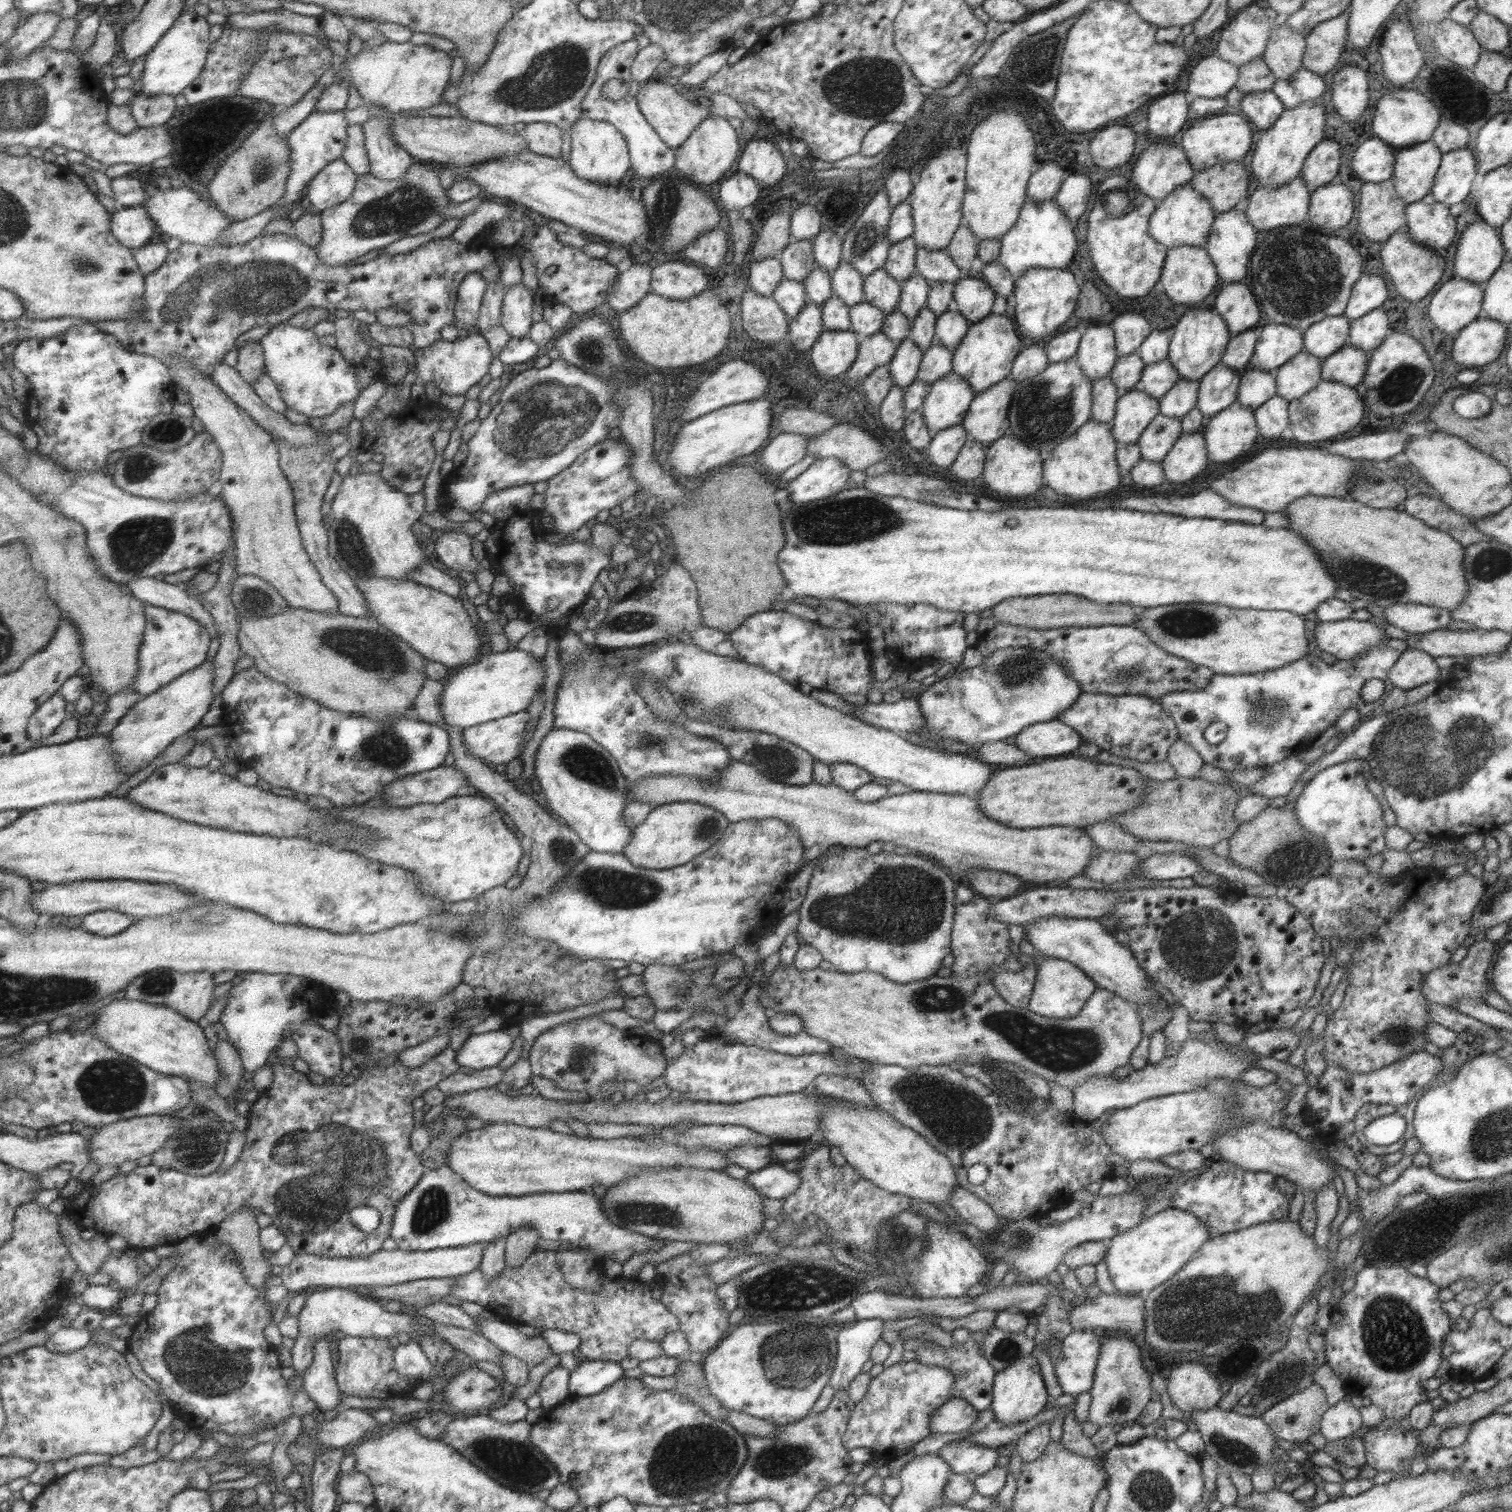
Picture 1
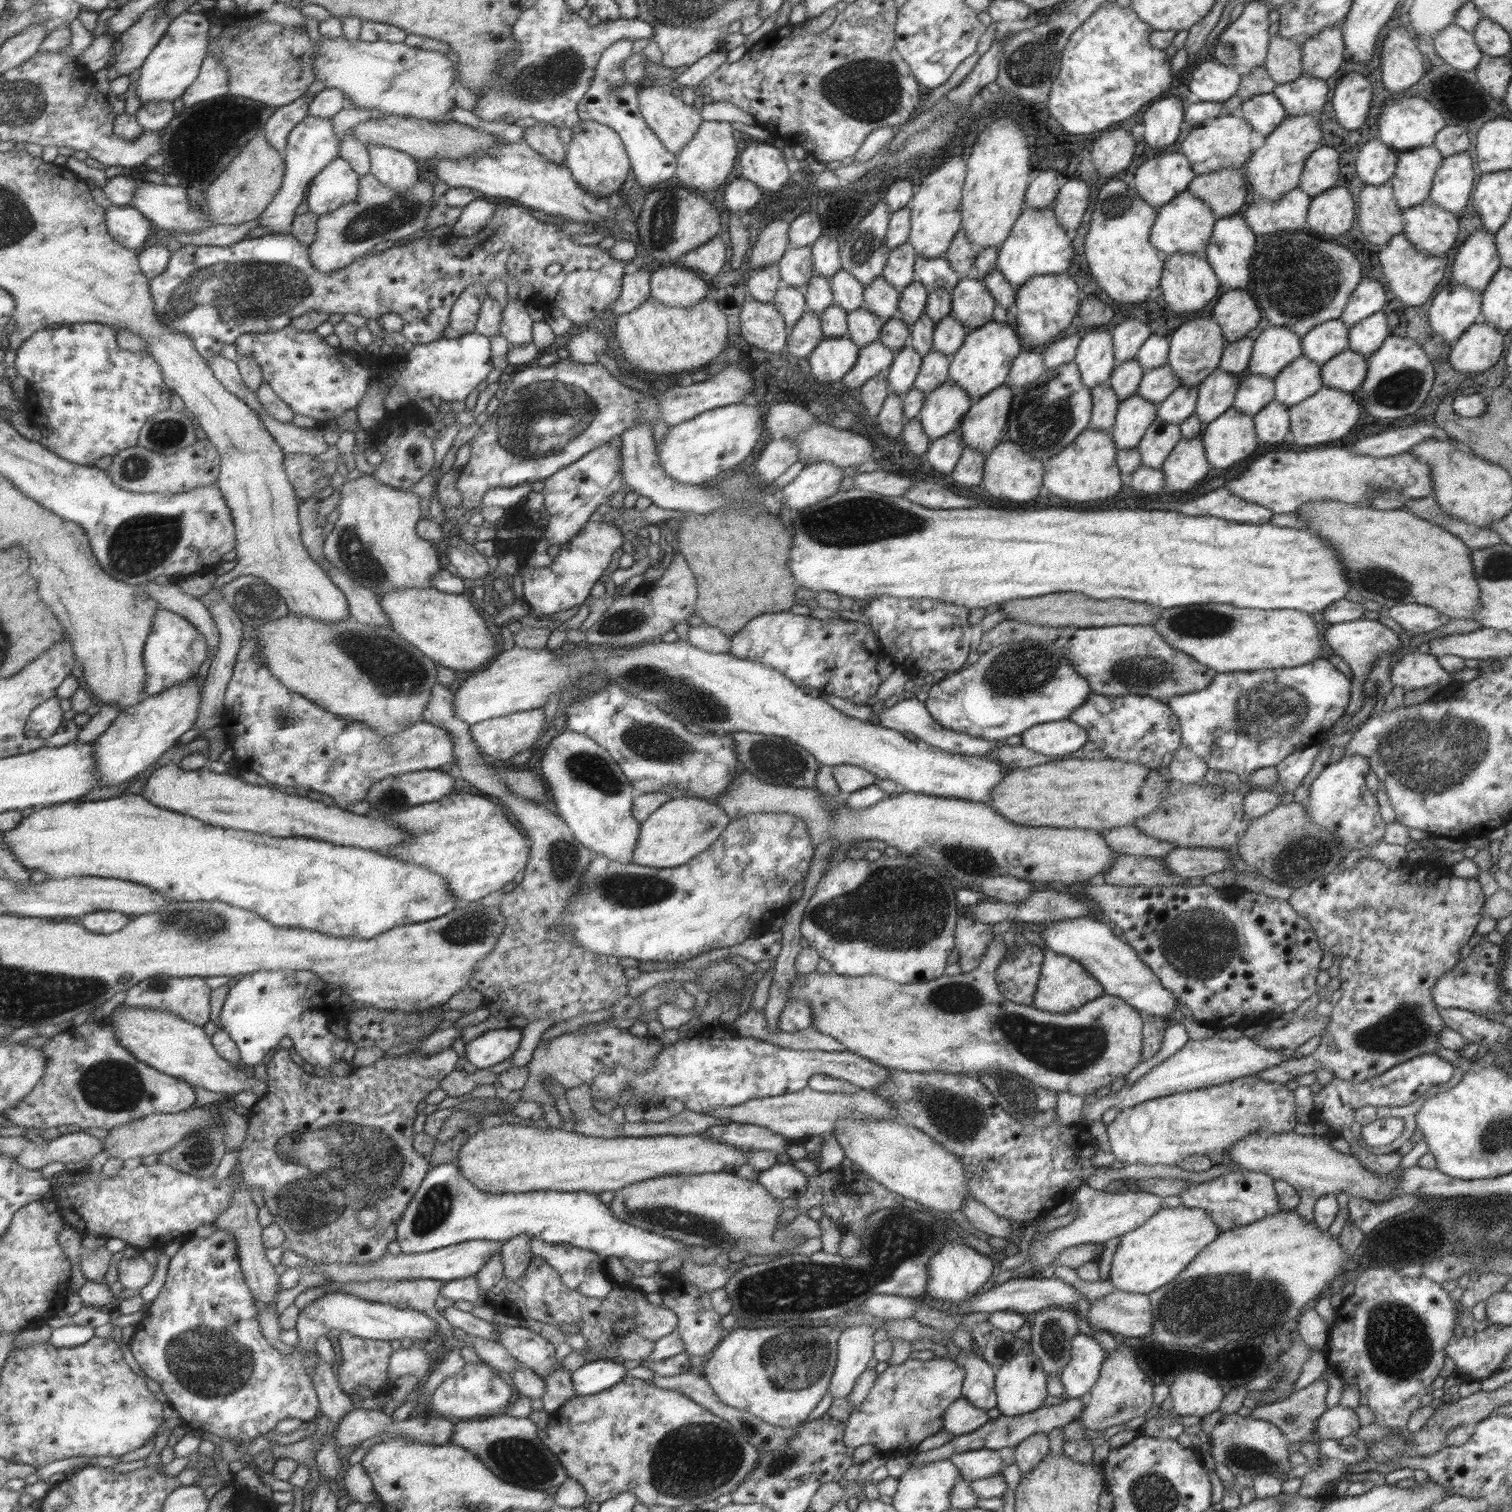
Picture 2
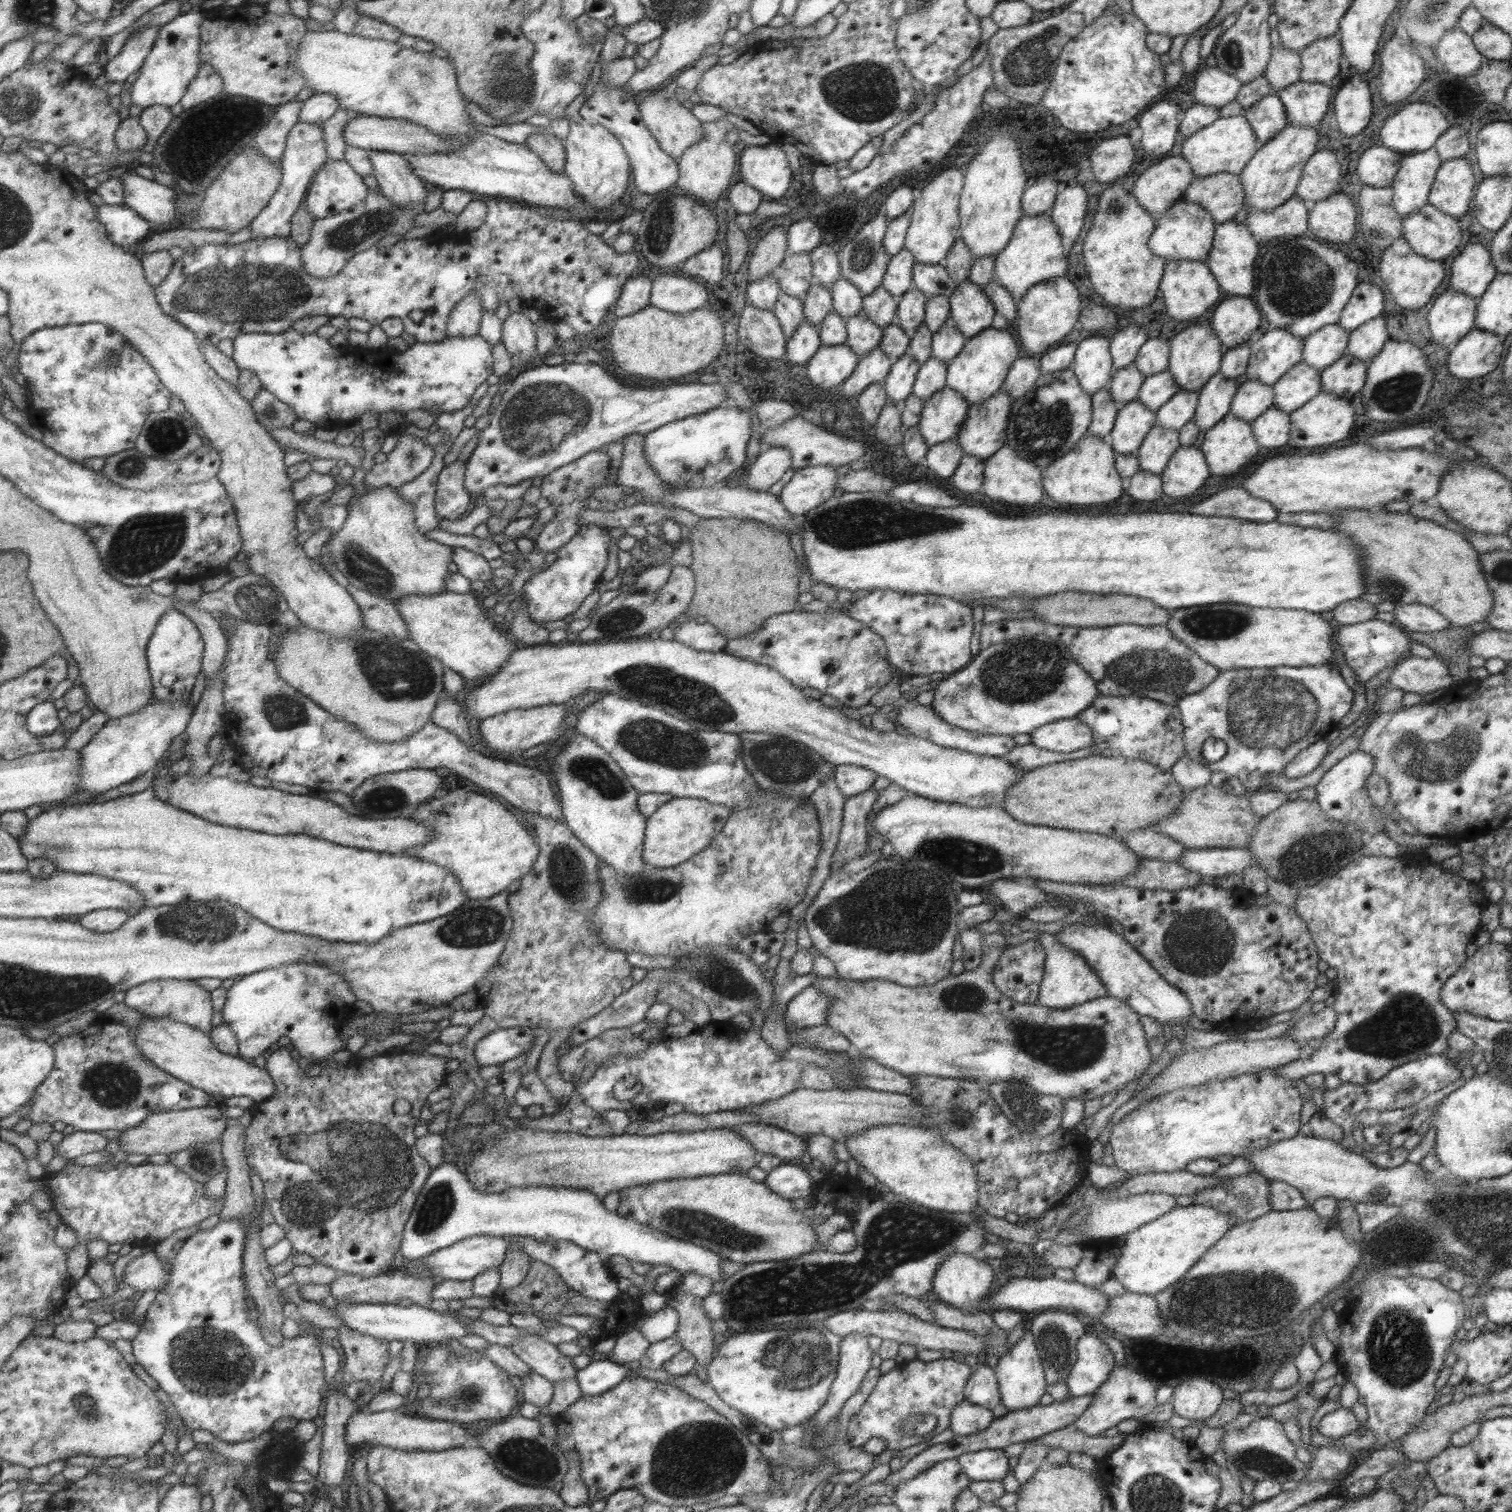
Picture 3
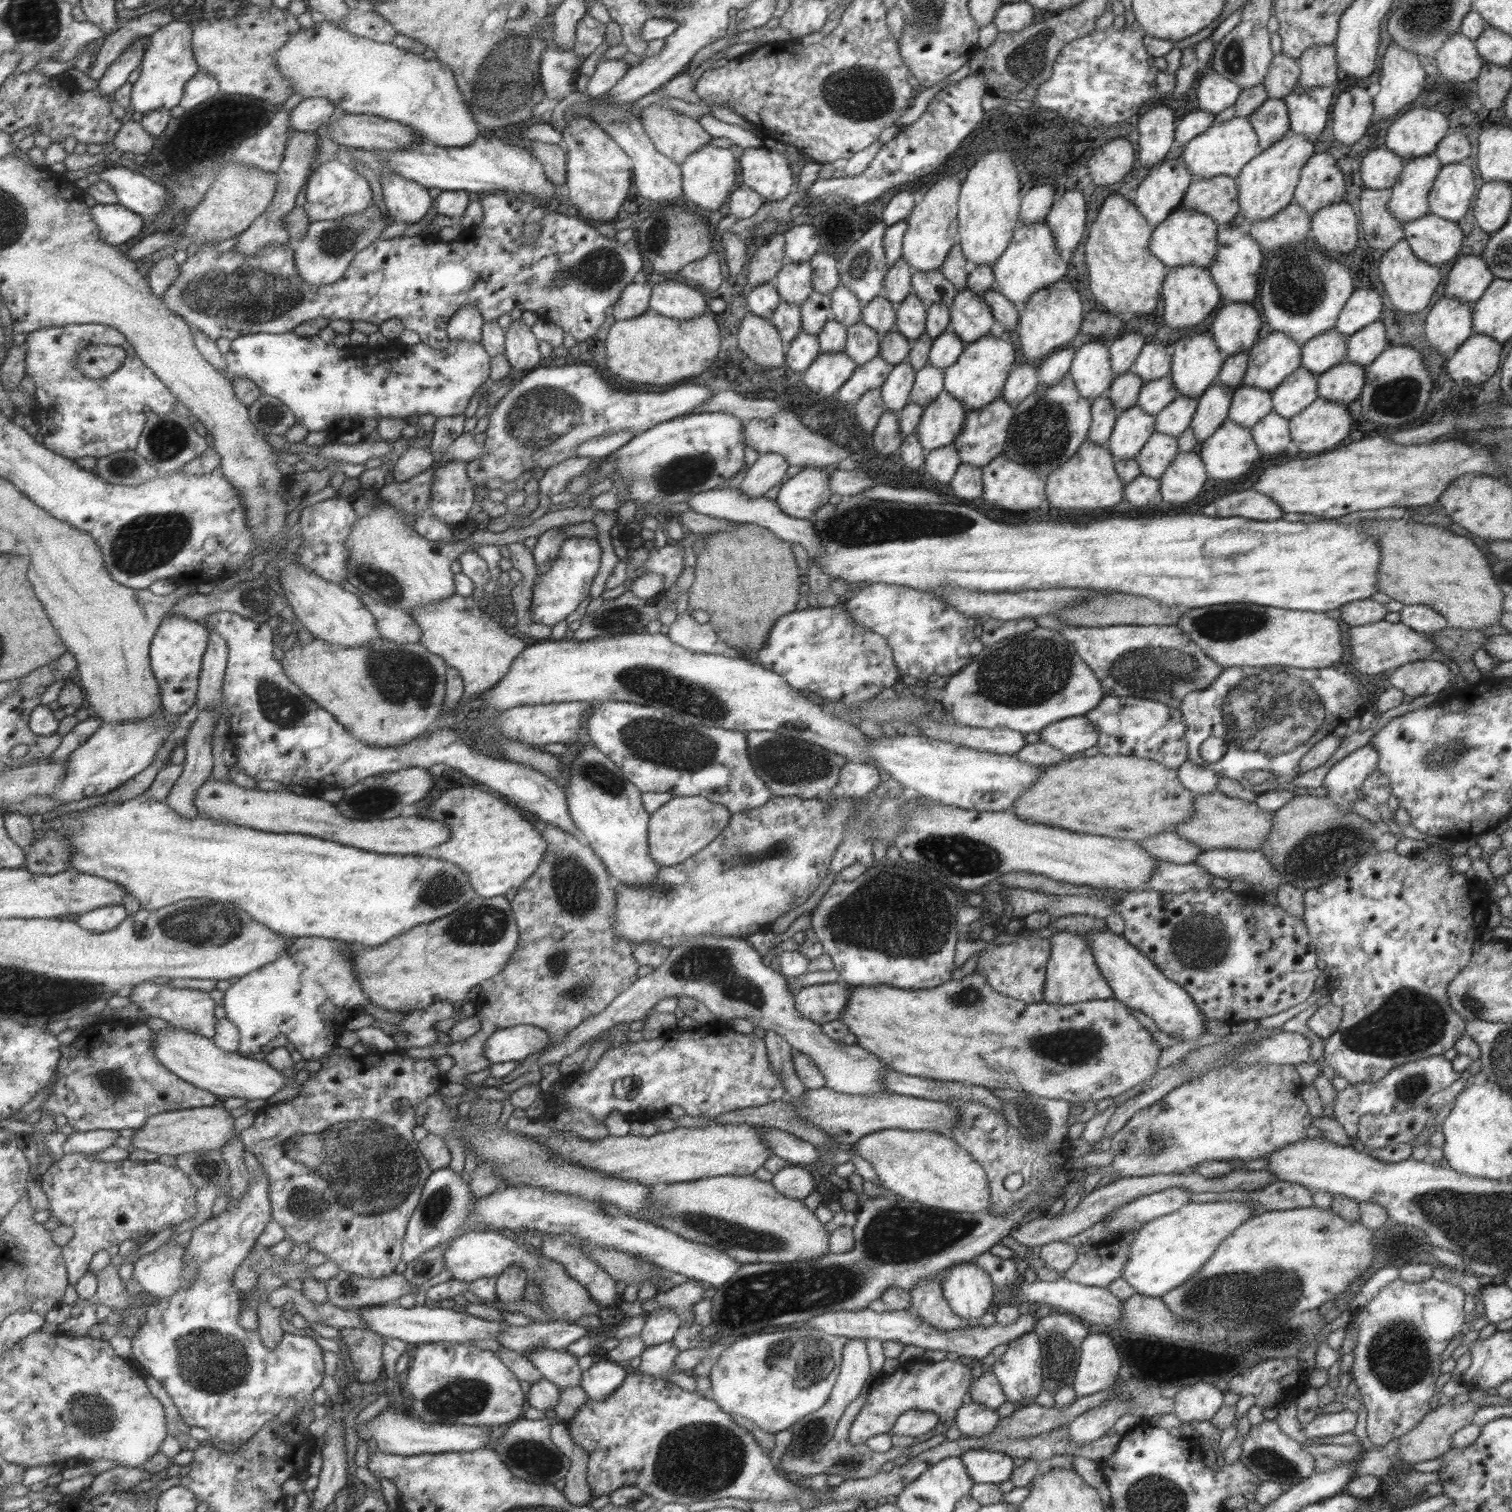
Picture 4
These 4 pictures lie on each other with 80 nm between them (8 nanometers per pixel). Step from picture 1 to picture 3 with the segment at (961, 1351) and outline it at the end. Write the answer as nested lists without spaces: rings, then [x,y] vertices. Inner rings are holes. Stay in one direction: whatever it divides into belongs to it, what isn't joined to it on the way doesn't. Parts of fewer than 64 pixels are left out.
[[[979,1359],[977,1366],[971,1370],[962,1393],[963,1400],[990,1411],[995,1405],[999,1405],[1000,1394],[993,1368]]]

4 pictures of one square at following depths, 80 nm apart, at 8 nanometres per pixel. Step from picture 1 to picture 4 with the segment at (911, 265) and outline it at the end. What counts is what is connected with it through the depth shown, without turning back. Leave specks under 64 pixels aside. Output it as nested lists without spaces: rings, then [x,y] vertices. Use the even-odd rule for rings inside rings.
[[[899,258],[897,262],[888,268],[883,279],[883,296],[885,300],[889,300],[891,304],[899,304],[901,300],[905,300],[905,296],[913,293],[910,279],[913,268],[909,268],[909,264],[905,264],[905,259]]]

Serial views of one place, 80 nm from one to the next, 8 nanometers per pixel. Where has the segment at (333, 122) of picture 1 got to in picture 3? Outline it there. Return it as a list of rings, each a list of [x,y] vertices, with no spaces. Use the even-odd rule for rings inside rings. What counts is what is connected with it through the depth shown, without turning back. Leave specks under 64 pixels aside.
[[[298,120],[289,131],[288,146],[285,147],[284,155],[278,164],[281,171],[280,186],[276,188],[264,210],[250,224],[251,239],[289,236],[289,220],[293,212],[299,208],[299,202],[305,196],[307,186],[310,186],[309,182],[312,182],[311,178],[324,166],[325,160],[327,160],[327,152],[325,152],[322,125]]]

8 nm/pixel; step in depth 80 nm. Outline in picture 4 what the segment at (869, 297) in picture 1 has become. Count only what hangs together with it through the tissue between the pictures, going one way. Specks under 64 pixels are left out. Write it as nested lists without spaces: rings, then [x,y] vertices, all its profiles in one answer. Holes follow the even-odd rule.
[[[877,296],[871,302],[862,304],[861,322],[882,336],[894,329],[896,320],[894,309],[895,305],[885,300],[884,296]]]

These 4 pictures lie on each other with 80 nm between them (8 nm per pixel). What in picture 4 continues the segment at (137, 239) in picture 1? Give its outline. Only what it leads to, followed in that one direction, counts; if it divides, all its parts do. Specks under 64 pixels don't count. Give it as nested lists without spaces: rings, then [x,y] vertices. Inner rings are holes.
[[[96,203],[92,207],[92,213],[100,226],[100,236],[115,246],[125,244],[131,238],[139,236],[147,221],[121,203],[111,205]]]

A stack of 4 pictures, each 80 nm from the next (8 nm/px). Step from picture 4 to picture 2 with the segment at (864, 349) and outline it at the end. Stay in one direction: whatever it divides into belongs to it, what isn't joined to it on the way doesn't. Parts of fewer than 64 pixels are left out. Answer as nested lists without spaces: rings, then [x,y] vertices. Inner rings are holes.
[[[865,306],[849,311],[846,316],[847,337],[858,348],[877,340],[883,324],[879,319],[871,309]]]

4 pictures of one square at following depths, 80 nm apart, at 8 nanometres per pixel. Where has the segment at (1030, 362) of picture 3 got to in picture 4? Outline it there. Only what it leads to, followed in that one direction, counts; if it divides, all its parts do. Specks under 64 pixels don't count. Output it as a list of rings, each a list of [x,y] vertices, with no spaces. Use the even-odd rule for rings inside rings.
[[[1035,361],[1031,364],[1012,364],[1001,394],[1008,405],[1017,406],[1025,396],[1036,390],[1039,384],[1037,369]]]

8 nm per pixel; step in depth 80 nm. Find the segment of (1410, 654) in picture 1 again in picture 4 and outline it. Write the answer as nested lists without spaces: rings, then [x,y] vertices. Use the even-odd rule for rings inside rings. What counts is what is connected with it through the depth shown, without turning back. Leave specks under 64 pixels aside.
[[[1429,659],[1409,661],[1391,671],[1389,684],[1413,699],[1443,691],[1453,677],[1445,663]]]

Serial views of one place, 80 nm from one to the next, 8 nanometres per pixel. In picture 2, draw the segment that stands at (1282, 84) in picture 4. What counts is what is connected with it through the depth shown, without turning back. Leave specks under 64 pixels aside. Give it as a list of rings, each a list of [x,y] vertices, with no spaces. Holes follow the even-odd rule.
[[[1276,34],[1268,40],[1263,68],[1273,82],[1291,82],[1302,74],[1301,45]]]

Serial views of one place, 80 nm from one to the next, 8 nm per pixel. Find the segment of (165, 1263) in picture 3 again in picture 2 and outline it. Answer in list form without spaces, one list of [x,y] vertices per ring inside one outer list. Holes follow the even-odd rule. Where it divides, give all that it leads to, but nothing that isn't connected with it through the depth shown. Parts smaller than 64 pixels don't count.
[[[142,1256],[123,1257],[118,1262],[118,1285],[129,1290],[140,1290],[147,1286],[155,1274],[155,1268]]]

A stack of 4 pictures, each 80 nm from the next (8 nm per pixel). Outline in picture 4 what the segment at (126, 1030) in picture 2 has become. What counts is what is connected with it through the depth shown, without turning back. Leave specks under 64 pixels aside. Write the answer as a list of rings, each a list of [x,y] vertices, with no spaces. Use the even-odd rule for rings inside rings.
[[[169,1024],[166,1029],[157,1031],[152,1040],[152,1046],[154,1046],[156,1057],[161,1061],[161,1064],[164,1064],[171,1072],[174,1072],[189,1084],[197,1085],[197,1088],[203,1088],[224,1098],[246,1098],[249,1101],[267,1100],[286,1084],[286,1078],[281,1076],[280,1072],[277,1072],[272,1065],[267,1064],[264,1059],[259,1061],[251,1056],[243,1055],[239,1051],[227,1052],[225,1049],[219,1048],[214,1039],[175,1025]]]

